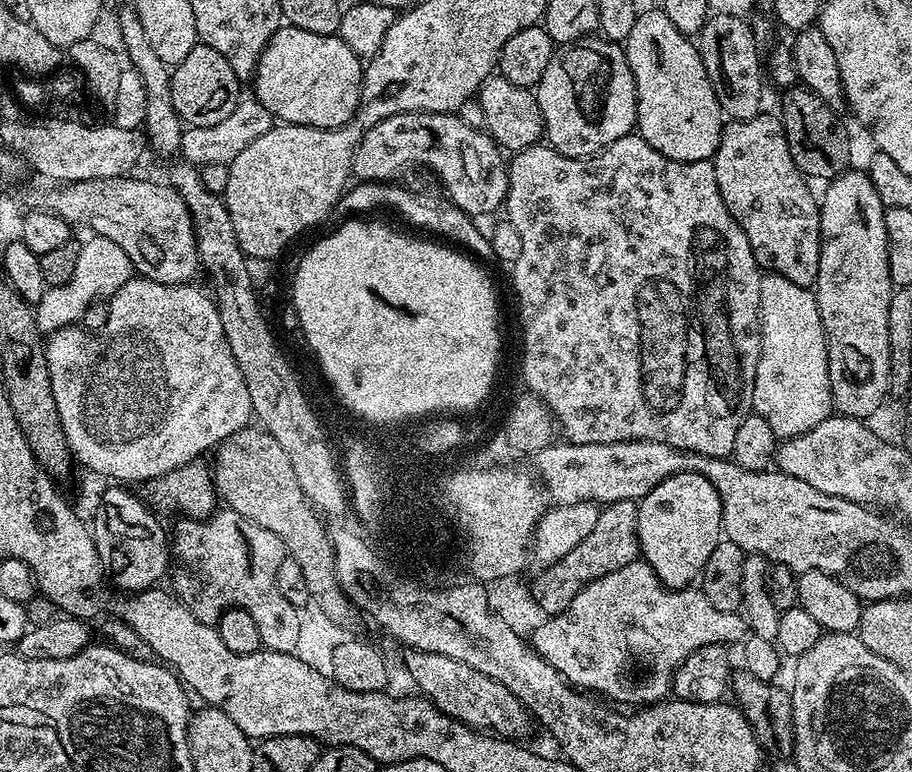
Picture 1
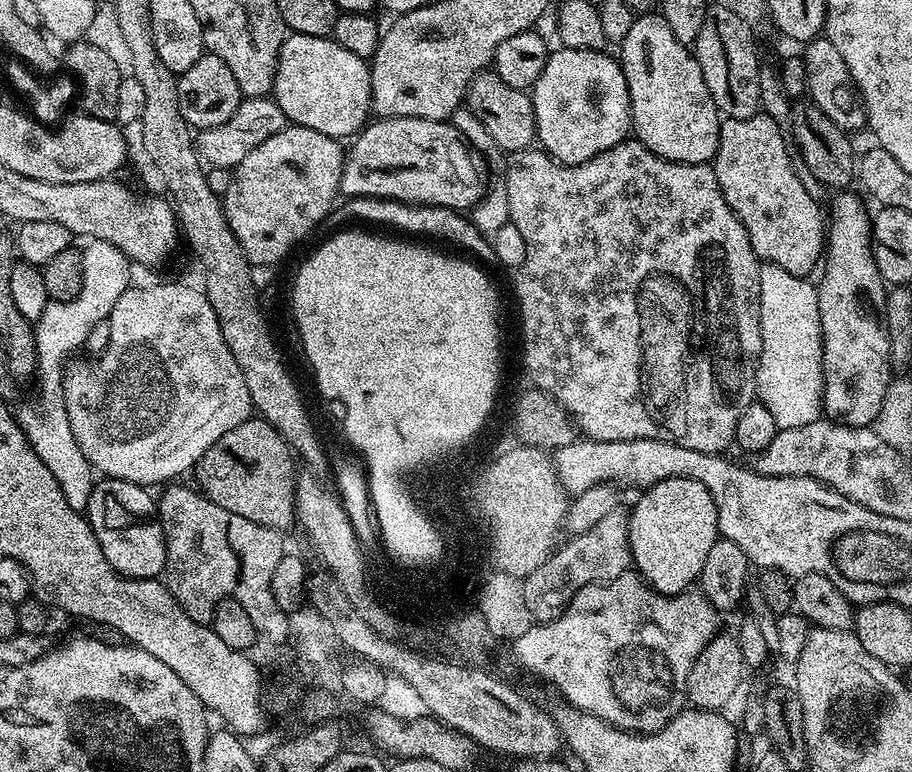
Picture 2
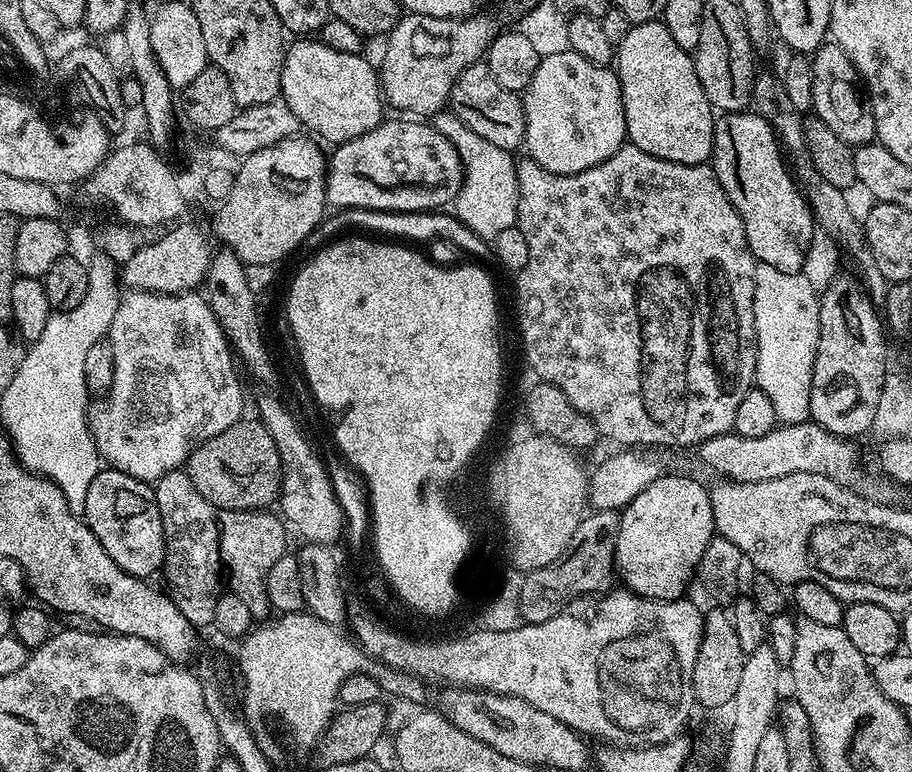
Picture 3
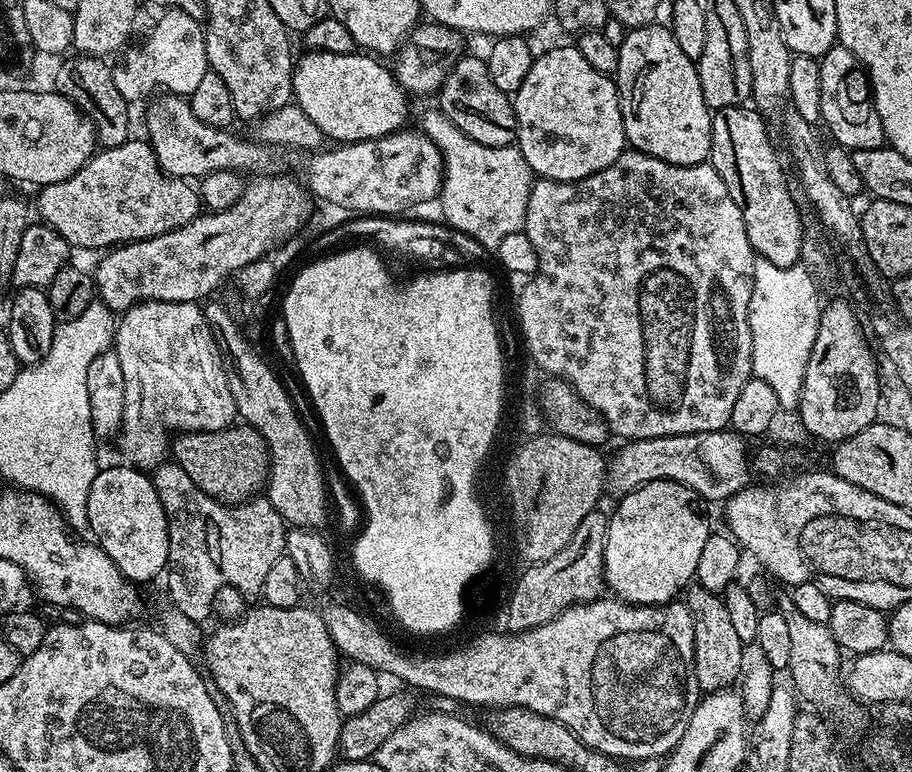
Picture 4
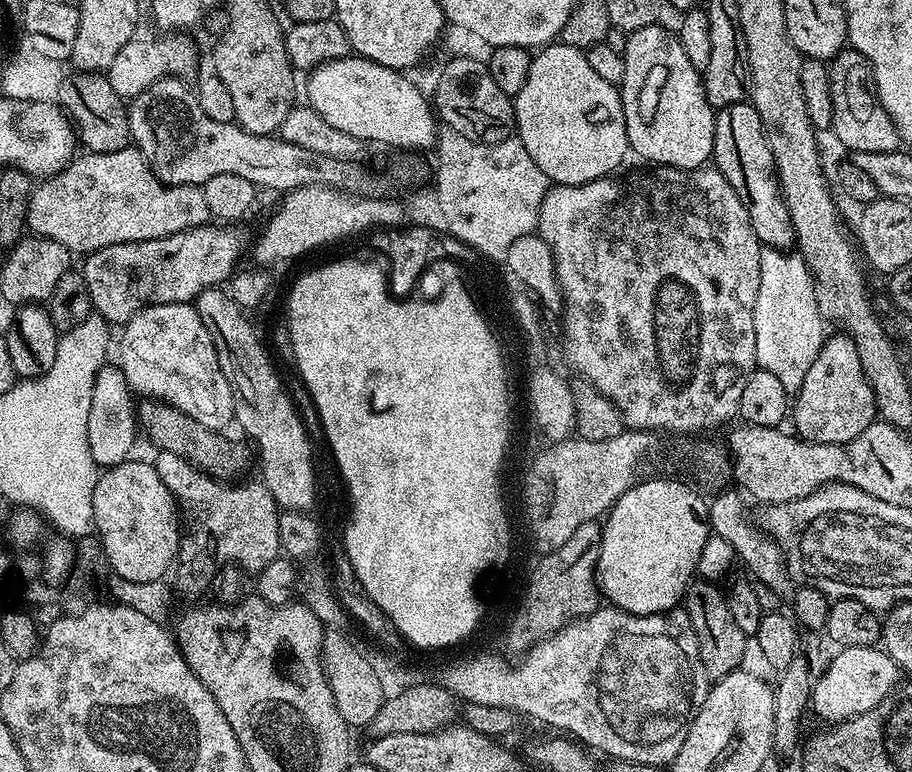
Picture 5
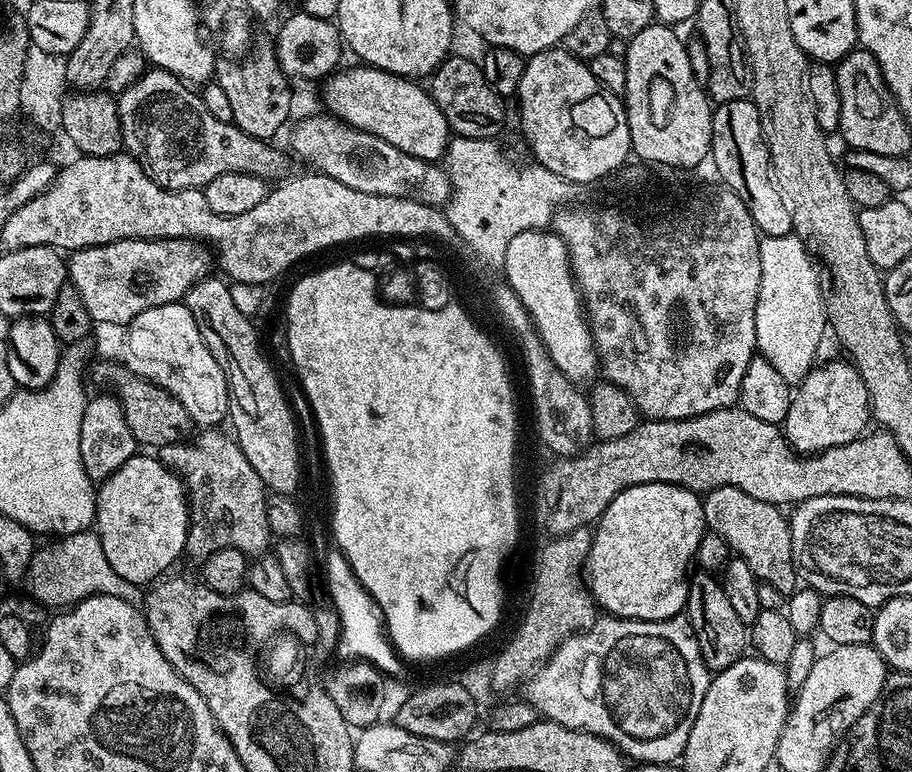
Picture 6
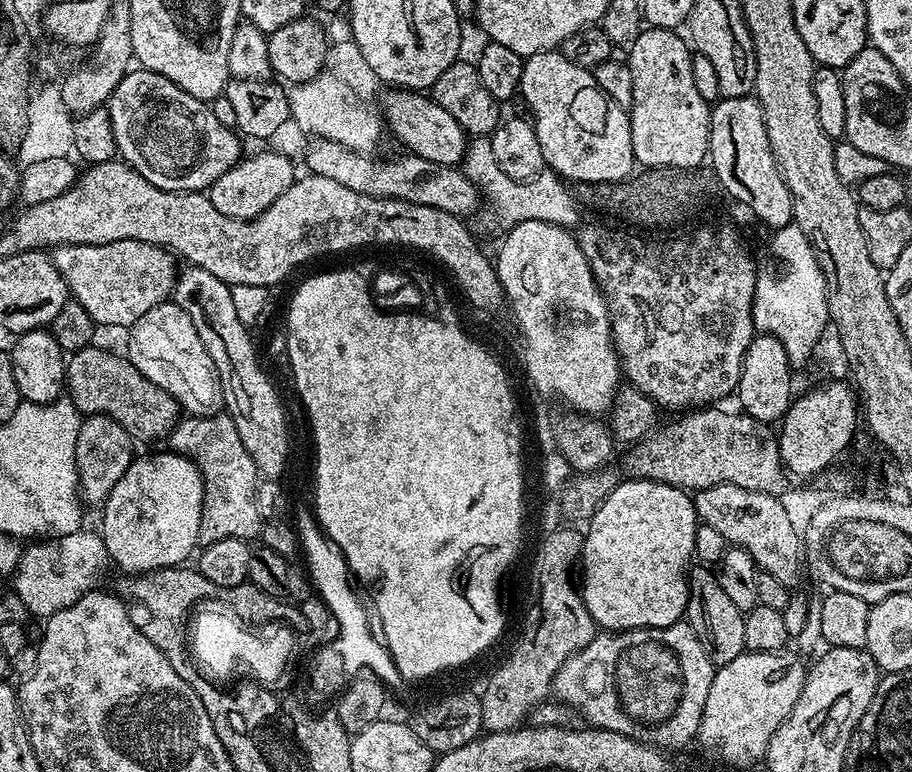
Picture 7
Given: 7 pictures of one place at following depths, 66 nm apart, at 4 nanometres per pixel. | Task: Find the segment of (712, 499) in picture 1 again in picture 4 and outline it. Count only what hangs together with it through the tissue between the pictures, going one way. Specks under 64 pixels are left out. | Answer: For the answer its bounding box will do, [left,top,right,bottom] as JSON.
[604,480,710,604]

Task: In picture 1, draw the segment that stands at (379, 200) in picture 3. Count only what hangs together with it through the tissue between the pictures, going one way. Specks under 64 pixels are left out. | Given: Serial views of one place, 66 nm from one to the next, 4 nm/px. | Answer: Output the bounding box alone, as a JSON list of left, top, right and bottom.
[352,112,508,218]

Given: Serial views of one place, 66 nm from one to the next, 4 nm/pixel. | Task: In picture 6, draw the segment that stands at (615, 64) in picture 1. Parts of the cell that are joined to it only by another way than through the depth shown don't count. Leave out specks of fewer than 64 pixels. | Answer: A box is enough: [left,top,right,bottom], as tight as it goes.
[519,46,632,184]

